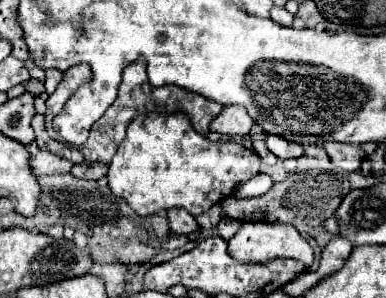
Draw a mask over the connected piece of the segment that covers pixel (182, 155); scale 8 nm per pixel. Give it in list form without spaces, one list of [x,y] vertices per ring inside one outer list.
[[[147,112],[139,114],[127,126],[127,138],[123,140],[123,144],[119,144],[119,150],[109,164],[107,178],[111,192],[125,198],[139,216],[153,216],[159,210],[171,208],[185,208],[193,216],[199,216],[219,200],[227,198],[237,184],[255,176],[259,172],[259,164],[259,156],[253,150],[243,148],[235,140],[211,142],[207,136],[197,134],[183,112]]]

